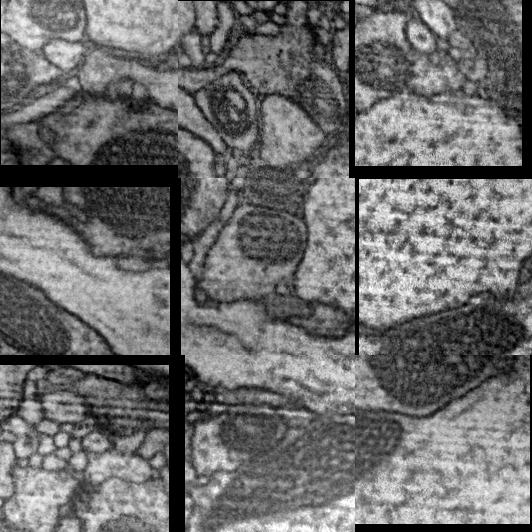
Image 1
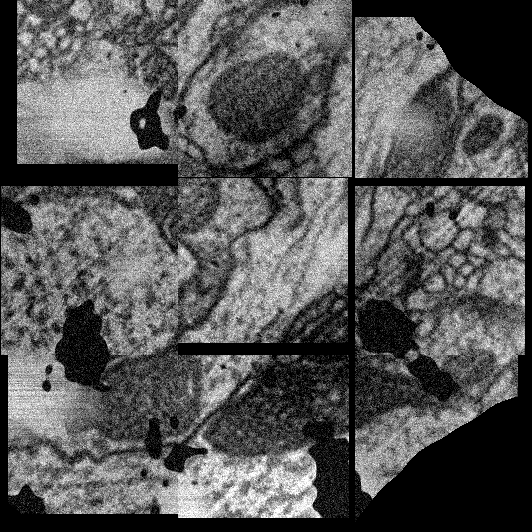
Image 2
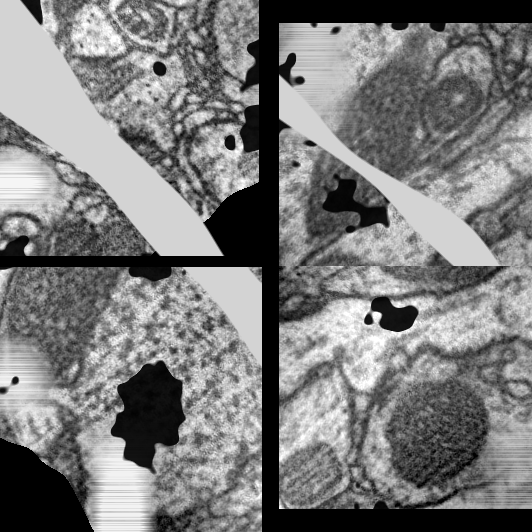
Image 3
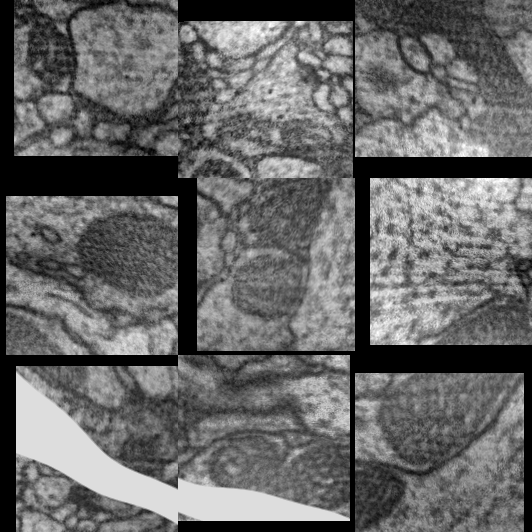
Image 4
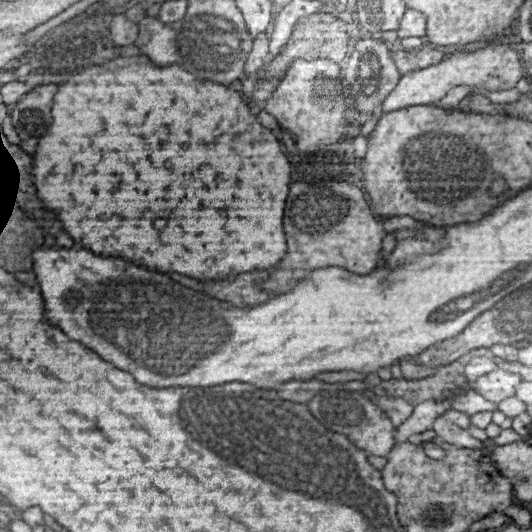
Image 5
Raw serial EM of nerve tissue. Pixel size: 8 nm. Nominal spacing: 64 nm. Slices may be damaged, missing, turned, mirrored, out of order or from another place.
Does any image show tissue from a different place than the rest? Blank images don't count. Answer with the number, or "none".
none

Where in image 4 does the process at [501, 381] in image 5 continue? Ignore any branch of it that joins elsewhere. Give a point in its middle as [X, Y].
[54, 491]

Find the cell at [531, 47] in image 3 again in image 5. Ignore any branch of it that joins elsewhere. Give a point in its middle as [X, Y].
[451, 433]

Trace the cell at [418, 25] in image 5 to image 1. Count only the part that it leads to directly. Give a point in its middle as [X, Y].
[191, 43]

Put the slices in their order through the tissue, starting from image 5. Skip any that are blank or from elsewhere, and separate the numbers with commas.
5, 2, 1, 3, 4

